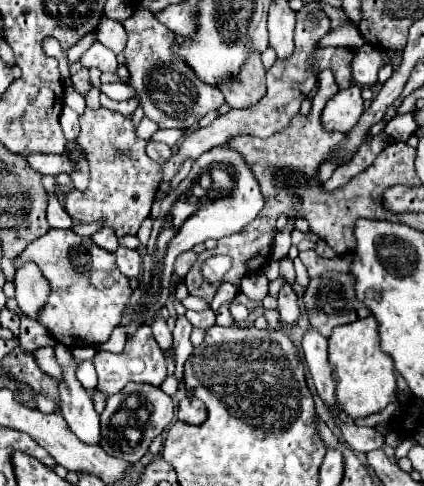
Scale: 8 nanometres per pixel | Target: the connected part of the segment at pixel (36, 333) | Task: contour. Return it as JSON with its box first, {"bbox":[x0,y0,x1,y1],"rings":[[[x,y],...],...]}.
{"bbox":[19,314,57,352],"rings":[[[21,314],[19,318],[21,318],[19,342],[21,342],[21,346],[25,346],[25,350],[33,352],[39,346],[55,346],[57,344],[57,340],[37,320],[31,322],[31,318],[27,318],[27,314]]]}

